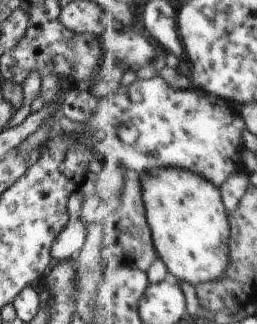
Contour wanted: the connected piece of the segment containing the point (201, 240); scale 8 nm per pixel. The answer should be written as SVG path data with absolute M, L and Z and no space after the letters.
M175 167L151 169L138 178L157 254L174 280L197 286L224 279L232 262L229 255L232 226L221 187L193 171Z

